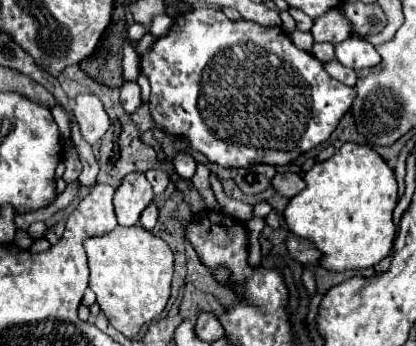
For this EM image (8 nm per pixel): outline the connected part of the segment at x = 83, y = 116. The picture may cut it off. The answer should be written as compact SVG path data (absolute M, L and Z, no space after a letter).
M84 93L84 95L76 97L74 117L78 121L82 137L90 145L100 141L102 135L110 127L110 119L108 119L108 115L106 115L106 111L102 107L102 101L96 95L92 95L92 93Z

